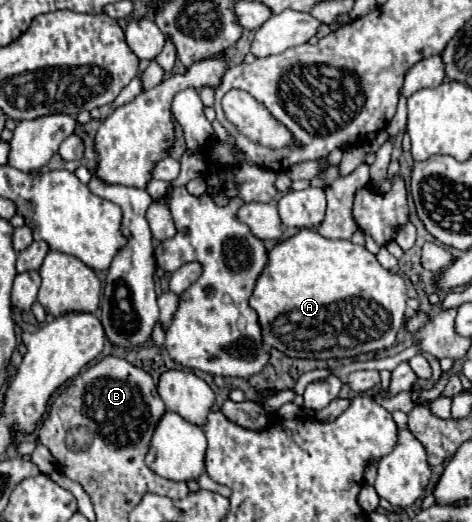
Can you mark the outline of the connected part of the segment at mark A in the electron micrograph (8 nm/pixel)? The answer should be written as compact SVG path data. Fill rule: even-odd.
M302 228L292 238L278 242L268 250L268 264L254 284L248 304L258 314L262 342L290 358L352 358L364 352L386 350L396 342L406 312L406 284L402 276L380 268L374 254L350 240L328 240L316 230ZM334 314L344 318L334 320Z

